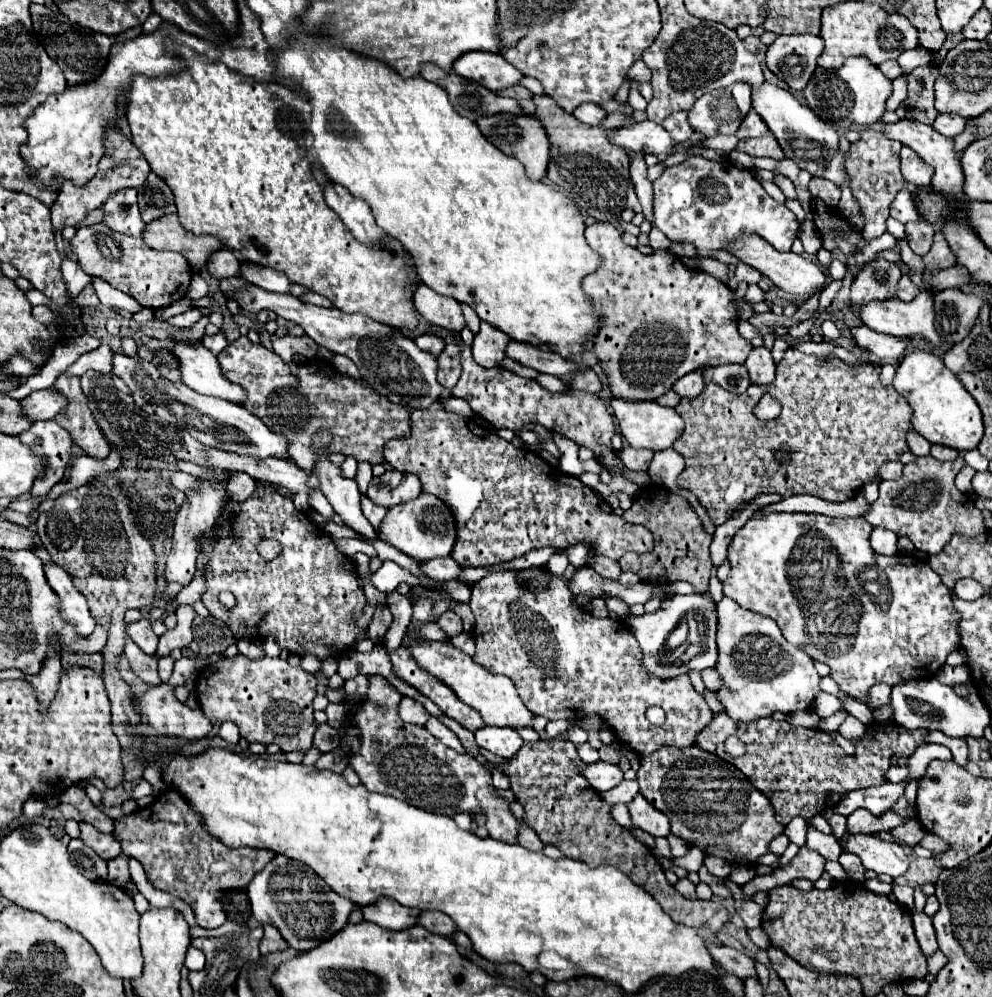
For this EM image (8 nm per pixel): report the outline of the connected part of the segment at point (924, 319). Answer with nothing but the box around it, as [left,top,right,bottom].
[859,292,949,352]

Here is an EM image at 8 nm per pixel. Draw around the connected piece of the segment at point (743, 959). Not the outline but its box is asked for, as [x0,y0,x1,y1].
[705,942,757,978]

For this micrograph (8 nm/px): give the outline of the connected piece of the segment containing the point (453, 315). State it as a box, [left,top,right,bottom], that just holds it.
[415,284,465,332]

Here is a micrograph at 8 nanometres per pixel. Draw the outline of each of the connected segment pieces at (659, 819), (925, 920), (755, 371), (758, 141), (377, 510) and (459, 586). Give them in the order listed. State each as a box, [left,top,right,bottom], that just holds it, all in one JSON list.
[[629,794,671,836],[911,912,937,958],[745,348,775,384],[737,132,783,160],[361,494,387,528],[445,580,471,604]]

